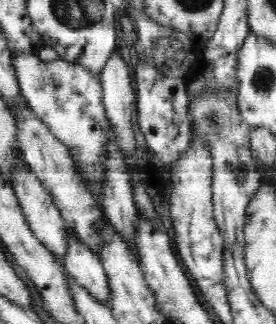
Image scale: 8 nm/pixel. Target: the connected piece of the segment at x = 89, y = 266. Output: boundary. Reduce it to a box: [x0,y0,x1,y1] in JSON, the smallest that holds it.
[64,227,112,307]

